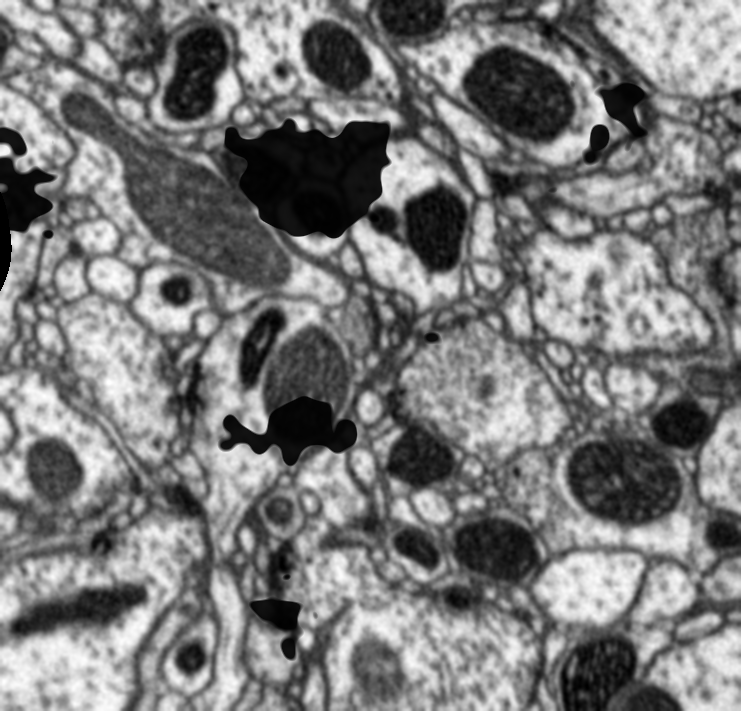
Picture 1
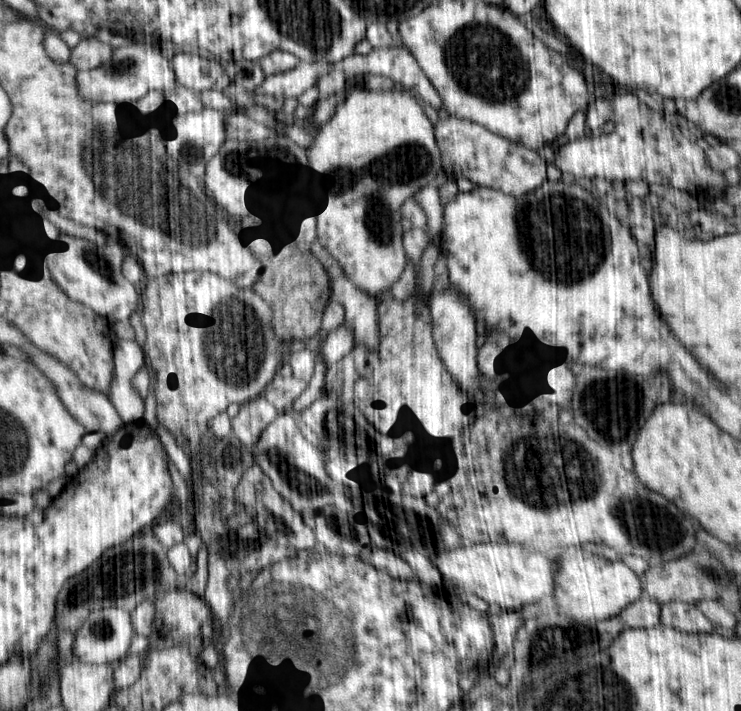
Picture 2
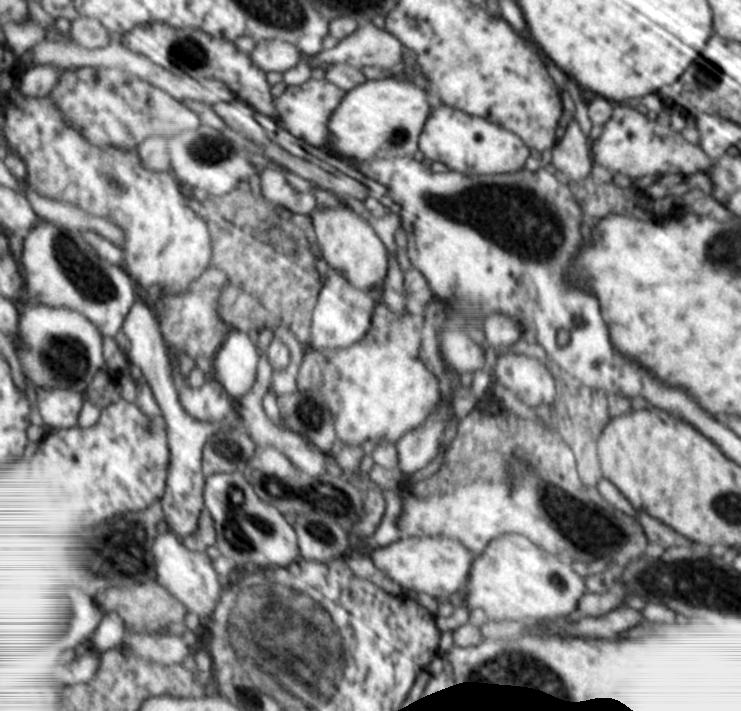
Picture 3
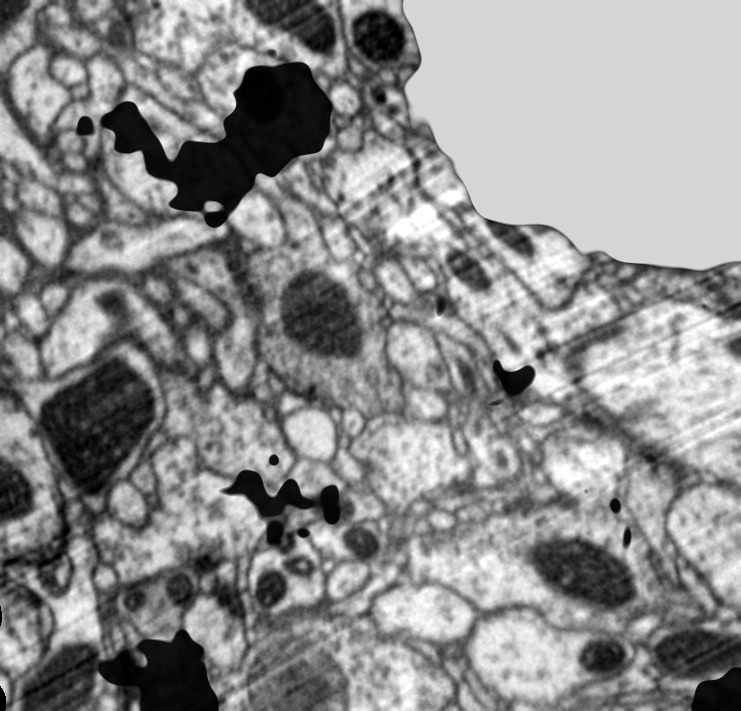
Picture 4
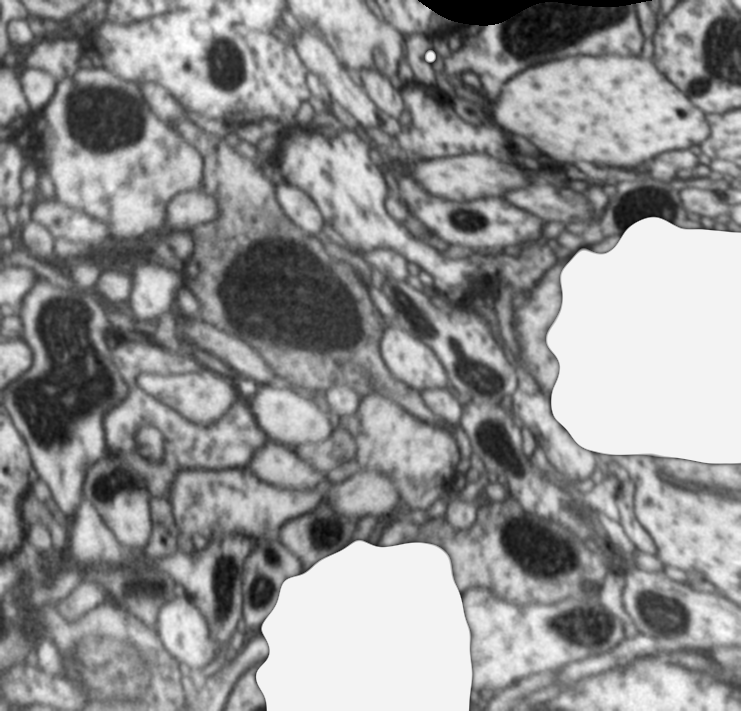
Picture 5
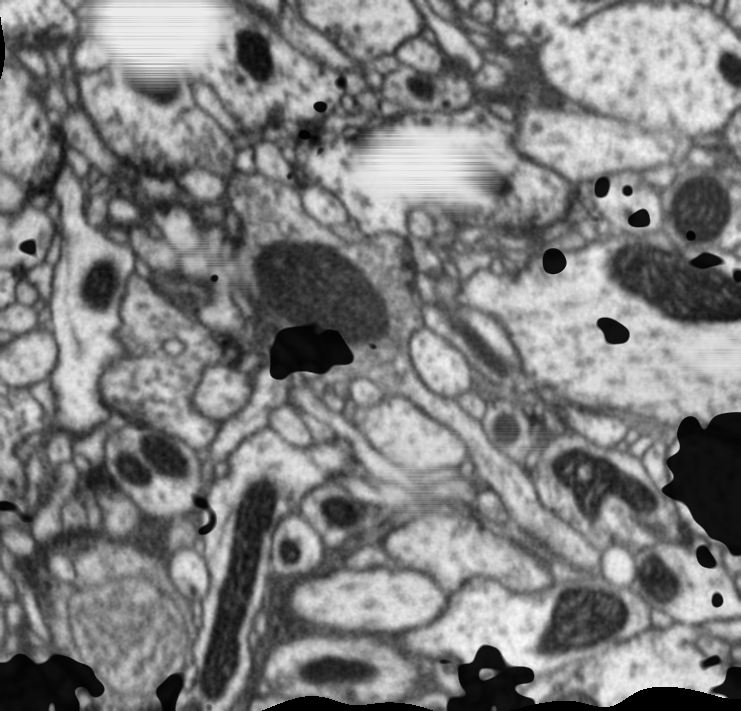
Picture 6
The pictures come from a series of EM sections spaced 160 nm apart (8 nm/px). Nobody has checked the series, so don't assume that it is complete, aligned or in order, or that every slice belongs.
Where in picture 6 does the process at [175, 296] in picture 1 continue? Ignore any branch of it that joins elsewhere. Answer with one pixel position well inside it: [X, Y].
[26, 361]

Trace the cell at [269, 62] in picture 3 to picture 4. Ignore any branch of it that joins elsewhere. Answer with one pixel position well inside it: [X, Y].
[346, 100]

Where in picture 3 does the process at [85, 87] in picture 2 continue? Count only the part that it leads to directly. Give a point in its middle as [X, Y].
[41, 80]

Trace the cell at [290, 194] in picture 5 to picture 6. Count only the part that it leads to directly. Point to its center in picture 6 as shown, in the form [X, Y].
[319, 203]

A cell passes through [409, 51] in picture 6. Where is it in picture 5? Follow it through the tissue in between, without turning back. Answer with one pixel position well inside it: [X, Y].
[389, 100]

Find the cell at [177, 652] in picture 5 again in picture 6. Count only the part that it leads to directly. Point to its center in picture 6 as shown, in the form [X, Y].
[190, 576]

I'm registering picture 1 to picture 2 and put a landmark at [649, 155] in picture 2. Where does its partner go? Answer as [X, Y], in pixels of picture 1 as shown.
[683, 178]

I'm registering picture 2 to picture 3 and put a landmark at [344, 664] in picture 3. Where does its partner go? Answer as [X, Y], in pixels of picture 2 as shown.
[353, 652]

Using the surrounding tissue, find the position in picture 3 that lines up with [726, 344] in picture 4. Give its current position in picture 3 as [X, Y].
[643, 248]

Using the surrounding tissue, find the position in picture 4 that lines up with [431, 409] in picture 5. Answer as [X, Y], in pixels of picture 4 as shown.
[418, 445]

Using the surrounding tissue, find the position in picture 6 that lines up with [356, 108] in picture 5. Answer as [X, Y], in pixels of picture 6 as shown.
[399, 91]

